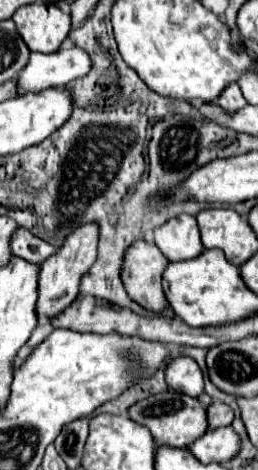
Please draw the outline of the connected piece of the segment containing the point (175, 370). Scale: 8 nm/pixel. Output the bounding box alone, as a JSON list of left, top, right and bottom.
[165,356,203,396]

